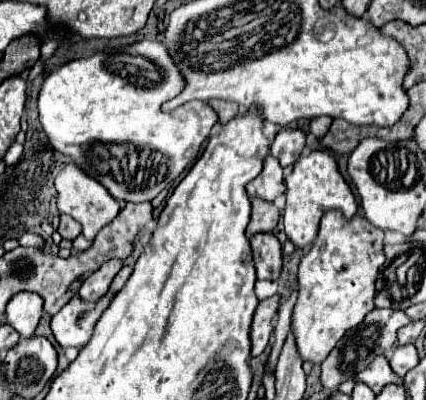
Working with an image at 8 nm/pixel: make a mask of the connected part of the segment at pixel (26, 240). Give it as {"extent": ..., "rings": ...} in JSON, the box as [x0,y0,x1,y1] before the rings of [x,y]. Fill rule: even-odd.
{"extent":[18,232,43,247],"rings":[[[25,232],[18,239],[19,245],[23,247],[43,247],[43,239],[39,235],[35,235],[32,232]]]}

